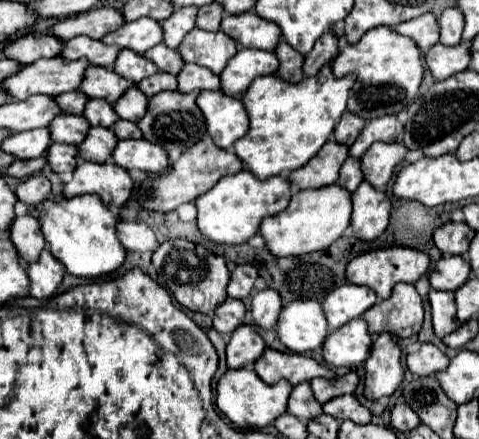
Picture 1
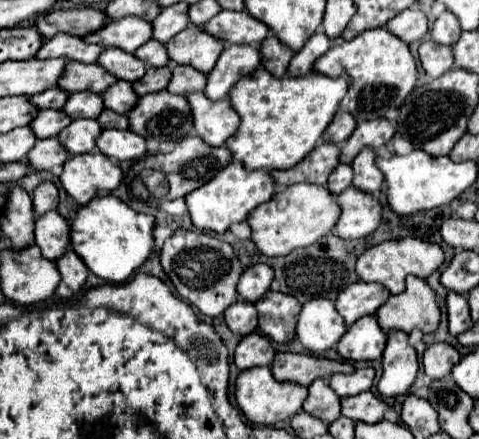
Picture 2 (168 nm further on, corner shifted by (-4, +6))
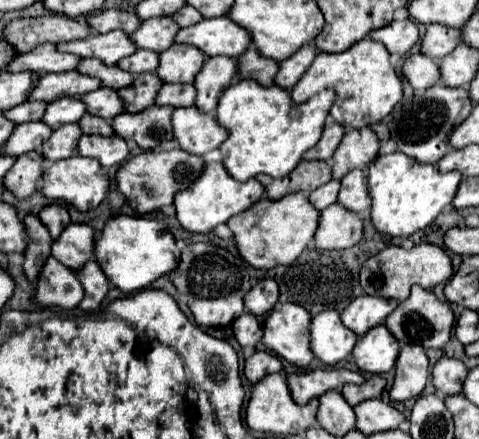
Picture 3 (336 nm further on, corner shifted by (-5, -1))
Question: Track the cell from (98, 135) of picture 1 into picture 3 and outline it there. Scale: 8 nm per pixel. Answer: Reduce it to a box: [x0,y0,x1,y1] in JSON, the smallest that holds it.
[42,124,80,162]

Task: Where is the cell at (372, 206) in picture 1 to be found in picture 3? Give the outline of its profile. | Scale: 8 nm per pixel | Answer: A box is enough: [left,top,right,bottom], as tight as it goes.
[314,204,362,250]

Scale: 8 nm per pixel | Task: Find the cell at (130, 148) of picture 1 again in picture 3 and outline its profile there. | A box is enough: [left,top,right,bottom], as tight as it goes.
[76,136,128,168]

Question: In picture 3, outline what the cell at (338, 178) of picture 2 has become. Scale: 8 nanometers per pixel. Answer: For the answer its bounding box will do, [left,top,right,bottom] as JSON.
[308,180,340,210]

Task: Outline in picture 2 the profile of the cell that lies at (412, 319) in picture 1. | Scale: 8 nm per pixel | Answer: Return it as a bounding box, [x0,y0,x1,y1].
[377,277,439,333]

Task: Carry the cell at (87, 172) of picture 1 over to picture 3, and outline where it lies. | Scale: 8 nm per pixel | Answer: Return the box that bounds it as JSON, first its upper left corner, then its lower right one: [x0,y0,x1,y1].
[40,156,110,212]

